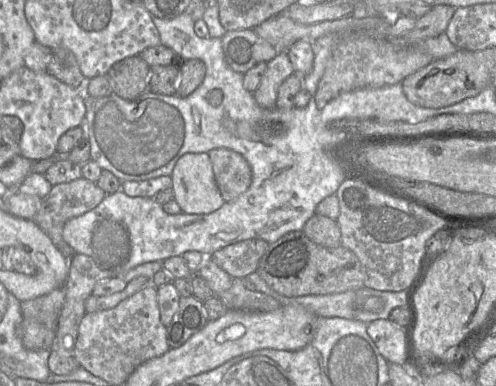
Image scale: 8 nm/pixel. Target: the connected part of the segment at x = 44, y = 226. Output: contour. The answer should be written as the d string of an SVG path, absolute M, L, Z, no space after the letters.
M81 177L71 182L53 186L51 191L42 198L40 208L33 221L51 238L55 246L69 261L69 268L70 261L76 253L63 239L63 228L65 223L74 217L78 217L94 209L106 195L105 191L99 188L96 183Z

